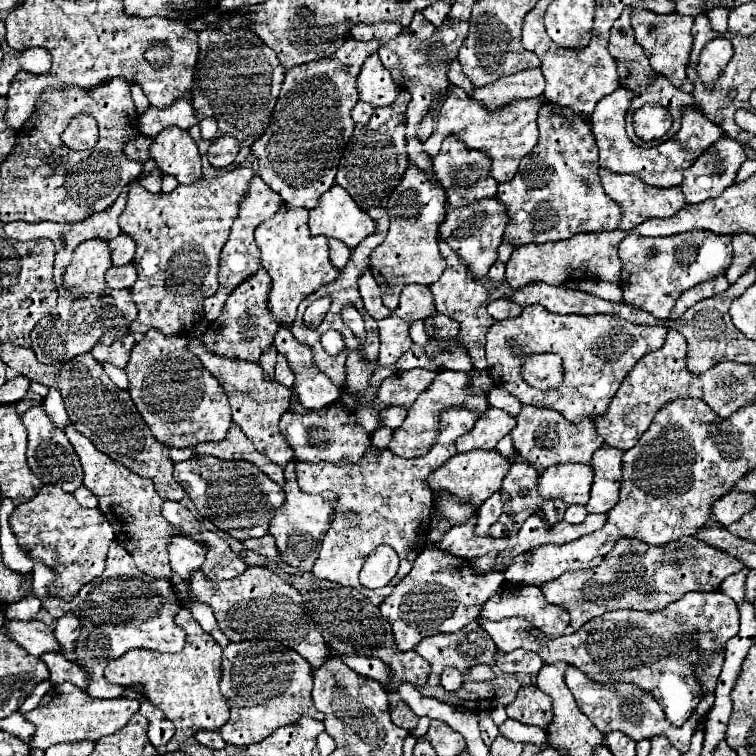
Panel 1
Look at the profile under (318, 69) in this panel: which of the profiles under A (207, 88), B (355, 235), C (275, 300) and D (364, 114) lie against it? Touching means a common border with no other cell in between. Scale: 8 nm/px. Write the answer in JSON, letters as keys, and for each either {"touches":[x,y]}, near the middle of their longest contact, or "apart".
{"A":{"touches":[272,111]},"B":{"touches":[321,196]},"C":{"touches":[295,207]},"D":{"touches":[351,110]}}

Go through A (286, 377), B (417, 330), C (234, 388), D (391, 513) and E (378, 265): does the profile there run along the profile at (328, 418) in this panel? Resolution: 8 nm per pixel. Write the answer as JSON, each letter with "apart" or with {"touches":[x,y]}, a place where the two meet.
{"A":"apart","B":"apart","C":{"touches":[285,436]},"D":{"touches":[334,463]},"E":"apart"}

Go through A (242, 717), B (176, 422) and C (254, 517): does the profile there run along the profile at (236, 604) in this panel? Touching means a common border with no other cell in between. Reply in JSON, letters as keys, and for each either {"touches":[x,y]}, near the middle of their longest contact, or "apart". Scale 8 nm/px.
{"A":{"touches":[279,643]},"B":"apart","C":"apart"}

